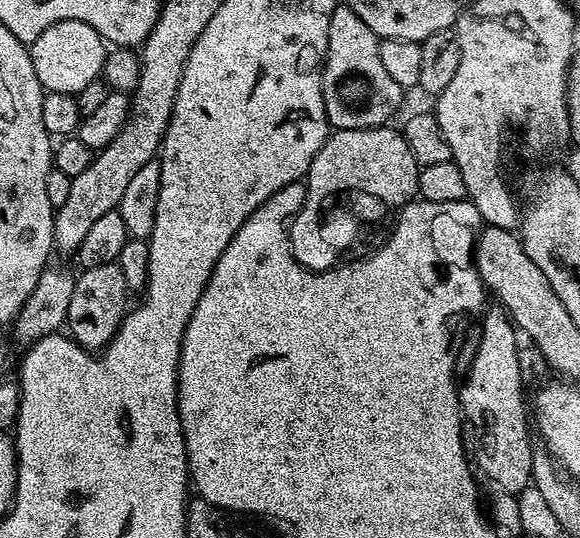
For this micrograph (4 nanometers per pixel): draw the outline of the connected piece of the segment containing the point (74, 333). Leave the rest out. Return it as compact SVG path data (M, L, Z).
M119 263L85 268L74 282L74 294L70 297L70 310L66 321L67 335L85 350L103 350L114 338L114 334L124 321L129 307L130 289L122 276Z

